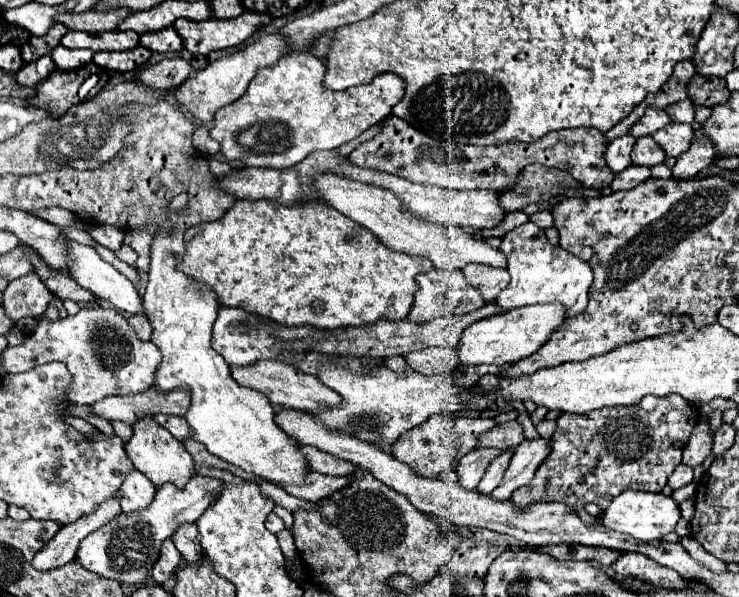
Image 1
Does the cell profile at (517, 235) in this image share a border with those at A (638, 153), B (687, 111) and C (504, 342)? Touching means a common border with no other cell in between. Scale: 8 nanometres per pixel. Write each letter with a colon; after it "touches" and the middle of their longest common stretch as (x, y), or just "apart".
A: apart
B: apart
C: touches (540, 303)

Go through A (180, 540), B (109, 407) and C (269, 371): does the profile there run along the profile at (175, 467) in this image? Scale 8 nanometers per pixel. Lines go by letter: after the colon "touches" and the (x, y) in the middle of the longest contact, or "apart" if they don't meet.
A: apart
B: touches (141, 418)
C: apart

